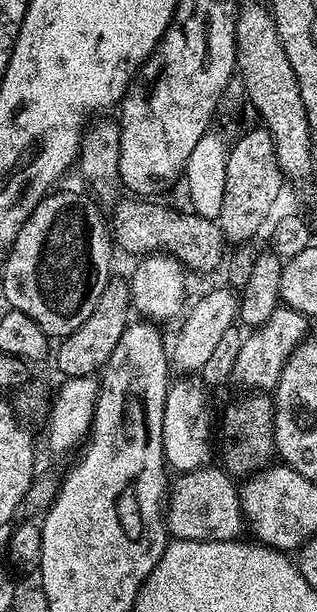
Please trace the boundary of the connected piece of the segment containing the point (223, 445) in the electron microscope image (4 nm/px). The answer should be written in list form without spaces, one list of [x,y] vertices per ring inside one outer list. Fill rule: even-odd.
[[[252,390],[247,394],[240,394],[236,401],[224,412],[224,417],[218,420],[218,456],[221,456],[222,467],[233,478],[247,478],[253,472],[269,467],[273,463],[276,443],[272,440],[272,423],[274,422],[274,403],[271,395],[260,390]]]

